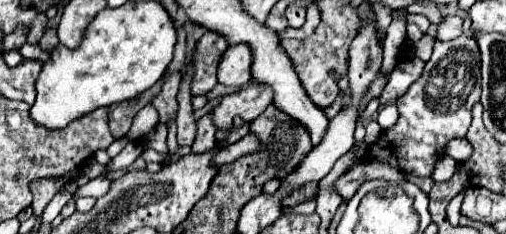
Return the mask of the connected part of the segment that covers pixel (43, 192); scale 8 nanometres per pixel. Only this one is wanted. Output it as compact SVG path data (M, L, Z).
M75 169L75 171L71 171L69 175L63 175L63 177L35 179L35 181L31 183L31 193L33 193L33 205L31 205L31 207L33 207L33 213L35 213L37 217L41 217L41 211L43 211L45 205L53 199L53 195L55 195L57 191L61 191L67 181L77 179L79 175L81 175L81 171Z

